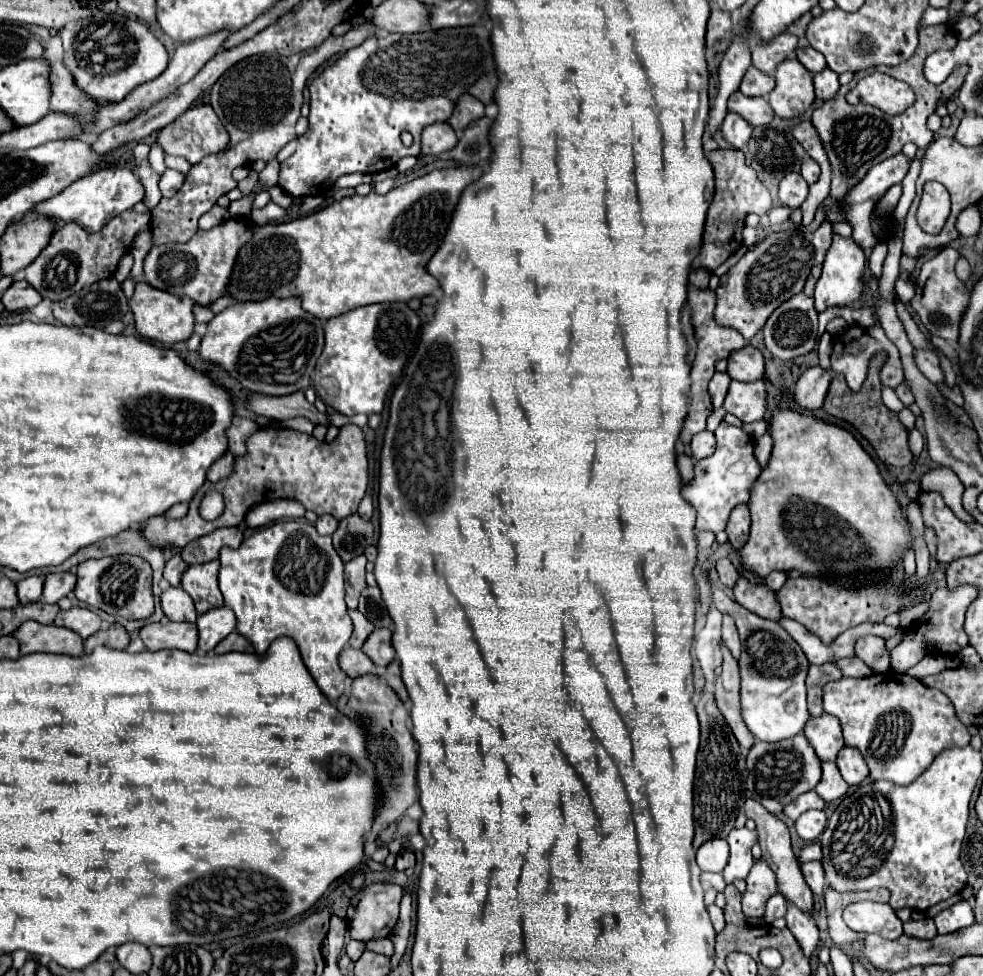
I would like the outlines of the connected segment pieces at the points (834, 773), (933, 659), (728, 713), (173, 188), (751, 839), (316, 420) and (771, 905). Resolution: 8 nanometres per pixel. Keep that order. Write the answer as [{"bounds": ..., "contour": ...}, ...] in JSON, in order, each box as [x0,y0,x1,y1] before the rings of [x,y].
[{"bounds":[815,763,849,803],"contour":[[[823,763],[823,777],[821,777],[819,785],[815,787],[815,791],[829,803],[829,801],[843,797],[847,793],[847,789],[849,789],[849,785],[843,781],[837,765],[835,763]]]},{"bounds":[907,655,947,679],"contour":[[[925,655],[921,659],[921,663],[917,663],[911,671],[907,671],[909,675],[917,677],[917,679],[923,679],[927,675],[935,675],[939,671],[947,669],[947,659],[943,655]]]},{"bounds":[715,643,755,749],"contour":[[[721,643],[723,651],[723,671],[715,681],[715,703],[729,723],[735,739],[743,749],[751,749],[755,739],[749,735],[741,715],[739,715],[739,667],[727,645]]]},{"bounds":[159,169,185,197],"contour":[[[165,169],[165,173],[161,175],[161,181],[159,181],[159,189],[161,189],[163,197],[175,195],[179,191],[179,187],[183,185],[183,179],[185,179],[183,173],[173,171],[173,169]]]},{"bounds":[723,827,757,883],"contour":[[[747,827],[743,829],[733,829],[727,837],[727,843],[731,847],[731,857],[727,867],[723,869],[725,883],[733,883],[735,879],[745,879],[753,867],[753,855],[751,847],[757,843],[757,833],[749,831]]]},{"bounds":[249,391,331,425],"contour":[[[303,391],[299,393],[291,393],[287,397],[269,397],[269,395],[257,395],[253,393],[249,397],[249,409],[259,413],[259,415],[265,415],[273,421],[285,421],[285,419],[291,419],[291,417],[307,417],[311,419],[313,425],[331,425],[329,423],[329,415],[327,413],[319,413],[315,409],[315,405],[311,405]]]},{"bounds":[765,893,787,923],"contour":[[[781,893],[771,895],[769,901],[767,901],[767,909],[765,909],[765,921],[771,923],[777,917],[785,917],[785,911],[787,911],[785,907],[787,907],[787,901]]]}]

